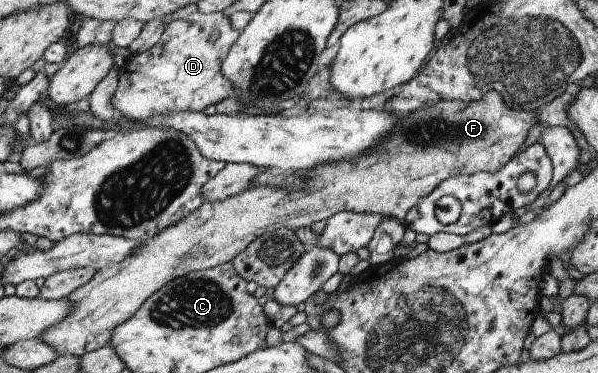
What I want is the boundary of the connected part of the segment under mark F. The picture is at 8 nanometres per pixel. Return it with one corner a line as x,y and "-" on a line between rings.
495,90
488,91
479,101
476,102
464,102
461,100
443,100
434,104
427,103
426,106
420,107
415,111
409,112
408,116
398,115
396,126
391,128
391,131
387,132
387,135
380,139
380,142
370,150
367,150
362,156
358,157
358,160
339,160
338,162
325,162
319,164
314,168
308,169
306,172
297,172
297,175
301,175
300,179
306,183
307,187
302,190
294,190
293,188
284,188
283,186
272,186
267,184
264,186
255,186
249,188
244,192
238,193
237,195
228,197
221,201
209,201
205,200
192,214
186,215
183,219
178,222
171,224
166,227
163,231
159,231
157,235
154,235
151,239
138,245
136,250
133,250
129,255
125,256
122,262
109,264
108,266
102,267
100,270
97,269
95,275
81,287
74,289
67,297
66,300
71,304
73,308
66,318
63,318
60,322
55,325
48,327
45,331
39,334
37,340
46,343
49,347
52,347
56,351
57,356
61,355
77,355
81,357
84,353
98,350
105,345
109,344
112,331
120,323
127,321
132,318
132,315
143,305
144,301
147,301
151,295
153,295
160,287
163,287
168,281
174,280
175,278
183,277
191,272
197,270
206,270
219,264
231,262
232,259
239,255
251,242
254,242
260,235
277,231
279,228
286,227
292,230
297,230
298,227
311,227
313,223
321,221
321,219
328,220
332,215
338,214
339,212
363,212
368,214
379,214
384,218
397,218
399,221
404,221
407,212
426,195
429,195
431,191
435,189
443,180
446,180
449,176
466,175
470,176
479,172
498,172
506,163
511,161
511,158
515,156
515,153
519,151
519,147
525,143
527,134
533,124
538,122
536,111
528,112
525,110
516,110
510,108
504,99
500,96
499,92

